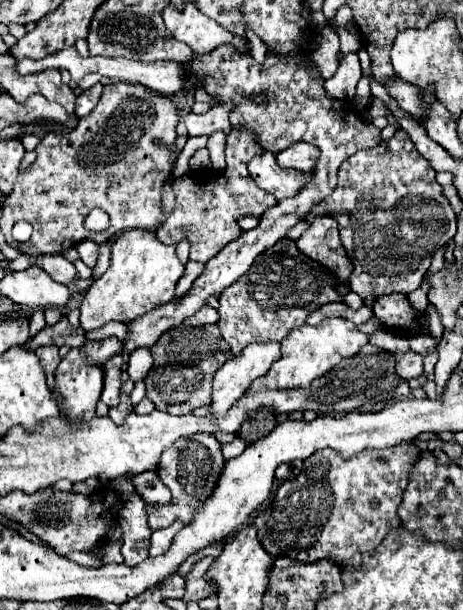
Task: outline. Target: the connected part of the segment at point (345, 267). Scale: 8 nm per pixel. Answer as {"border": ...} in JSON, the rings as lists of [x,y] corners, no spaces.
{"border":[[[315,216],[309,222],[309,228],[295,240],[297,248],[307,254],[309,258],[321,262],[323,266],[331,268],[337,274],[339,280],[339,292],[349,292],[349,274],[353,270],[353,264],[349,262],[341,242],[339,242],[339,230],[337,222],[329,216]]]}

